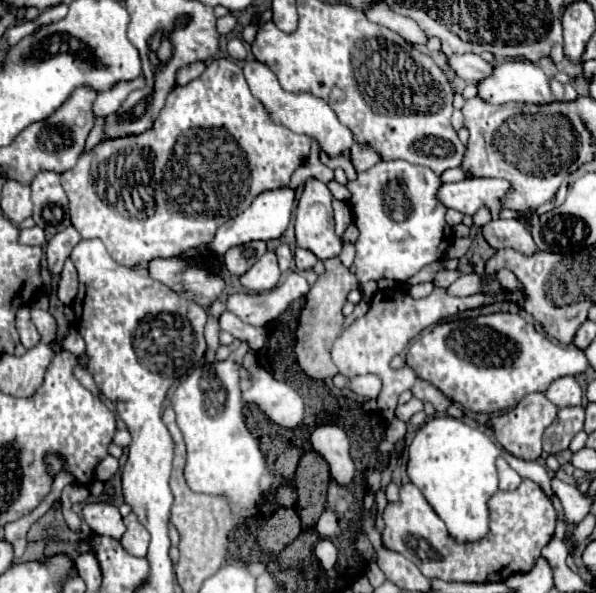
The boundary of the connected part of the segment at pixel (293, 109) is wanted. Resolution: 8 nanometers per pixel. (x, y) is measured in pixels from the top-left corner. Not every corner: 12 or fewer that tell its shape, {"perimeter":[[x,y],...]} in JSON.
{"perimeter":[[268,65],[244,77],[272,121],[308,135],[336,157],[354,143],[328,101],[288,93]]}

